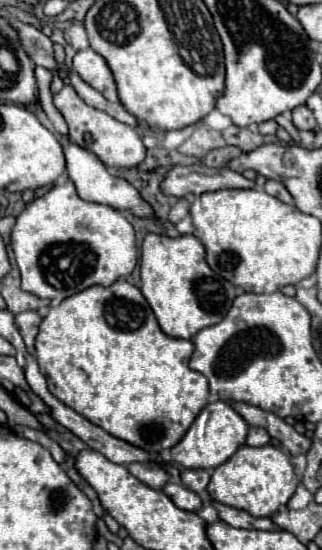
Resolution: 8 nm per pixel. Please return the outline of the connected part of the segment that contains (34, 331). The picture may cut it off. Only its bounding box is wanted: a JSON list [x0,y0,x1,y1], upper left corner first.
[16,311,42,355]

